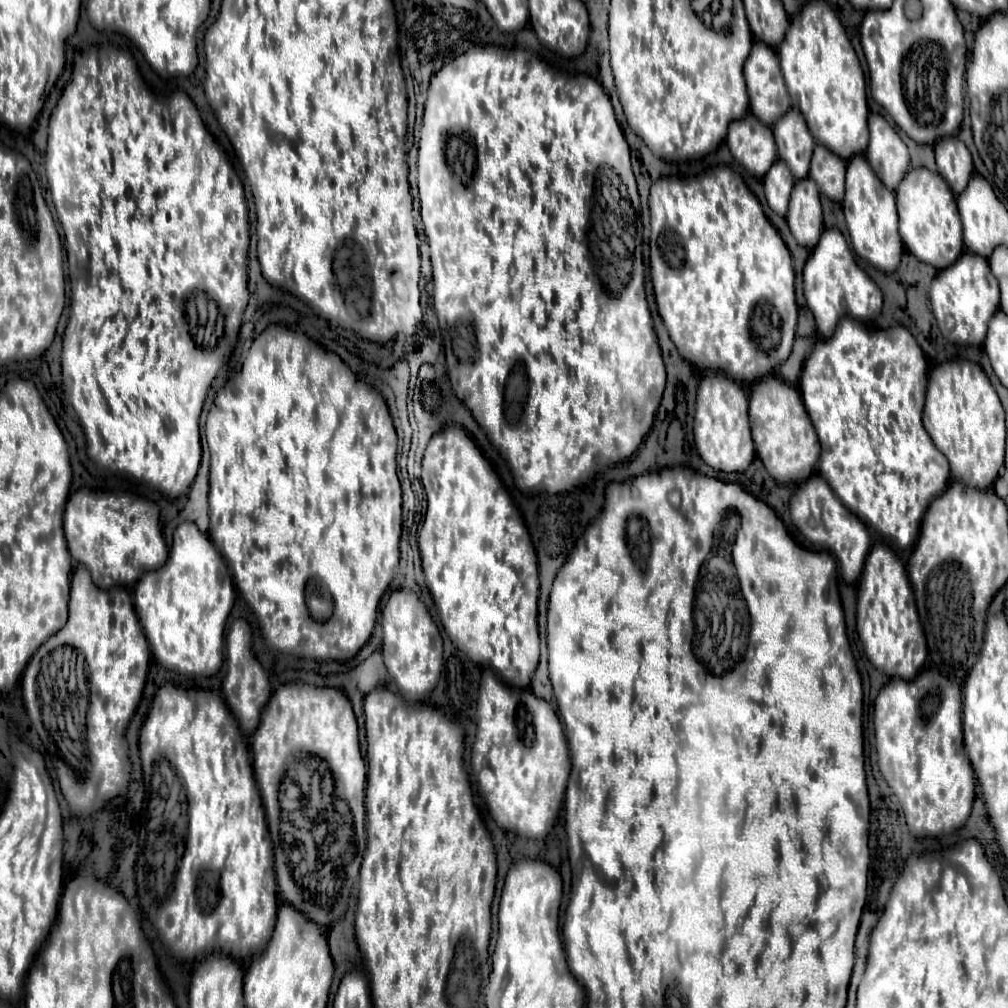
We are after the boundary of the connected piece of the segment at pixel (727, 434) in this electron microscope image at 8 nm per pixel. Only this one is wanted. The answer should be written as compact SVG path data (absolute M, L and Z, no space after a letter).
M721 373L709 375L699 383L693 437L701 459L717 471L743 473L751 465L755 459L755 447L749 427L749 401L739 383Z

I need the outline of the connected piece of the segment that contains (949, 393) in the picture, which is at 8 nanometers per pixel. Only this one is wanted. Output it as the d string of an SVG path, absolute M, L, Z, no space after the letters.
M947 361L933 367L927 383L923 425L935 447L947 457L951 475L963 485L989 489L1003 467L1005 413L983 369L971 361Z

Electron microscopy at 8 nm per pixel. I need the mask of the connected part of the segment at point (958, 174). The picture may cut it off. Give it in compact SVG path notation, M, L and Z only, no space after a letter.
M943 137L933 147L939 175L947 181L955 195L963 193L973 173L971 153L957 137Z

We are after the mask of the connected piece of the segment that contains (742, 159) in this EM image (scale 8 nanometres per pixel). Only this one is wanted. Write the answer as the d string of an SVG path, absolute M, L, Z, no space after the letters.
M753 113L729 125L727 145L737 163L741 163L753 177L761 179L777 159L773 133Z

